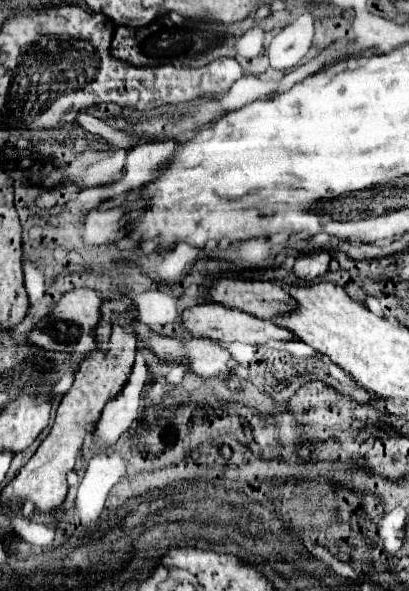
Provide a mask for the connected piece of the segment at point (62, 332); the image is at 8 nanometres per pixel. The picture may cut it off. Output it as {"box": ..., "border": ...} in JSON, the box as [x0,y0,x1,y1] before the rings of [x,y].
{"box":[26,289,100,353],"border":[[[72,289],[60,297],[56,307],[40,319],[34,329],[28,333],[26,343],[42,347],[46,351],[64,351],[64,353],[90,353],[96,347],[94,329],[100,319],[100,295],[92,289]]]}

